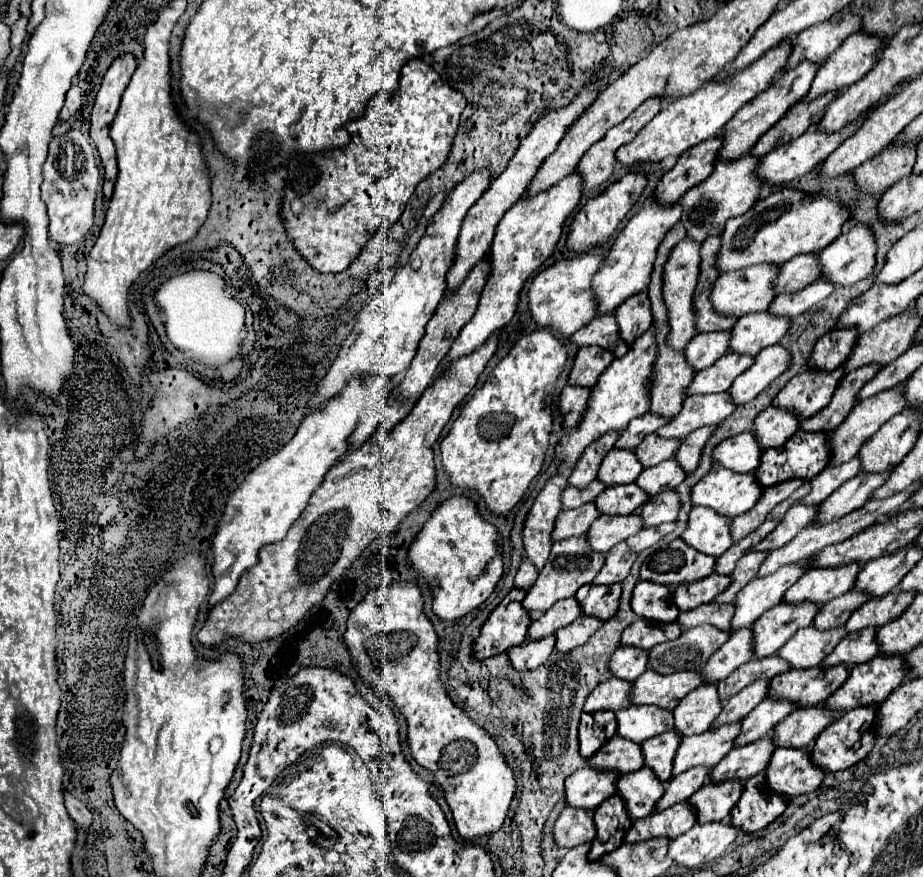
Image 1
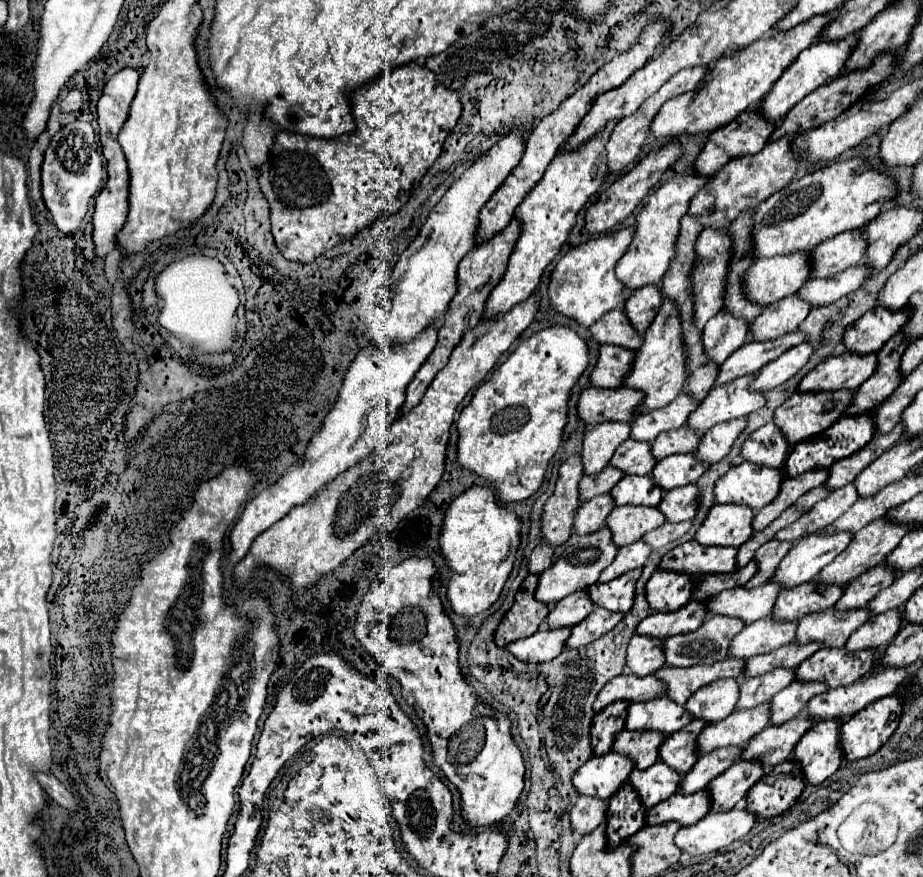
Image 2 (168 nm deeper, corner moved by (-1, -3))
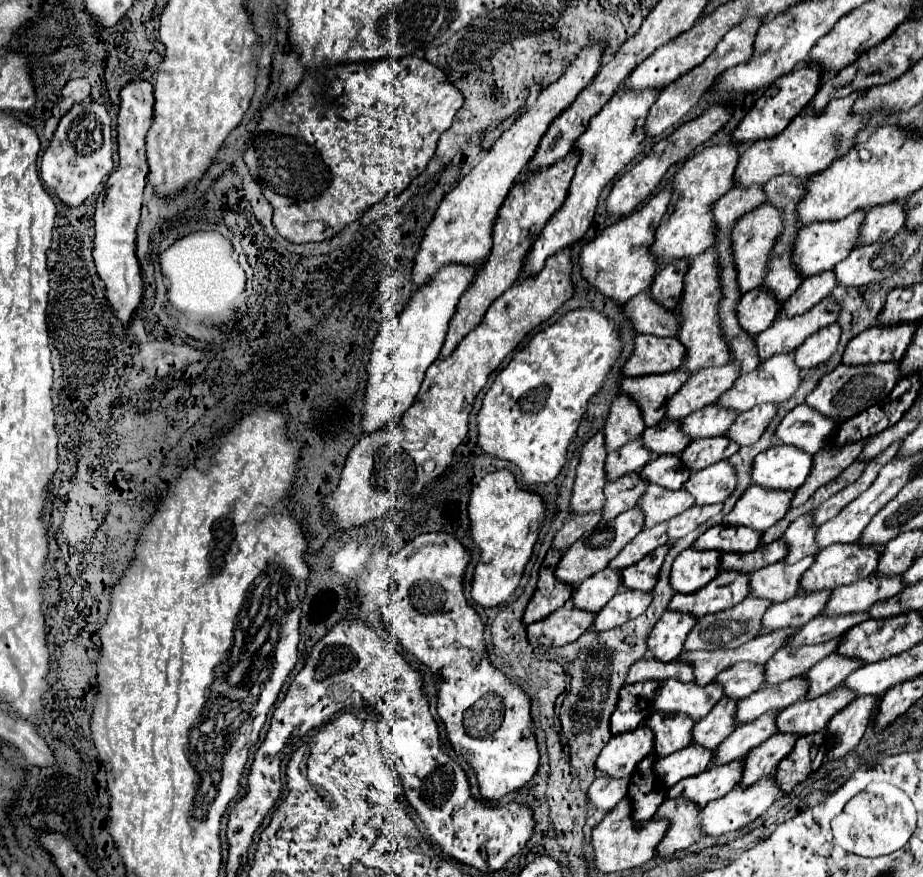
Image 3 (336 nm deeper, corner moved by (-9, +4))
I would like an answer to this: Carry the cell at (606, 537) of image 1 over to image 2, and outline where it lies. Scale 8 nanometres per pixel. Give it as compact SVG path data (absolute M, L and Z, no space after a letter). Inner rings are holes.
M616 507L606 517L606 527L612 533L612 543L624 547L638 541L644 533L660 527L664 515L656 507Z

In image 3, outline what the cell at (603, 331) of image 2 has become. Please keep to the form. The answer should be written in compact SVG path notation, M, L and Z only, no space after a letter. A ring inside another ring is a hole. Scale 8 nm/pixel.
M640 292L632 298L626 306L626 314L634 320L634 328L640 334L654 334L654 336L676 336L678 314L660 306L650 292Z

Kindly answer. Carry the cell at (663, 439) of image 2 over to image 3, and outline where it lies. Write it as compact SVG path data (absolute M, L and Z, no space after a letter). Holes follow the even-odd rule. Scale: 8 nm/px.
M710 404L702 410L696 410L684 418L684 430L690 434L690 438L712 438L724 434L730 424L736 420L736 410Z

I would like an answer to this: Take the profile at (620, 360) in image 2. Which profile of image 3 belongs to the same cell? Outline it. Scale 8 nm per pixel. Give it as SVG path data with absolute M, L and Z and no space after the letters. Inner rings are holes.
M640 334L636 338L636 350L624 364L624 376L646 376L678 370L684 362L686 348L676 338L658 338L652 334Z

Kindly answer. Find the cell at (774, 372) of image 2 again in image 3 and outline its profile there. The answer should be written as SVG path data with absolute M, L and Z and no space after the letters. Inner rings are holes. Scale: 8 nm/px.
M836 322L812 334L812 338L808 338L808 342L804 342L804 346L800 346L800 350L794 352L796 364L802 368L812 368L812 366L818 366L820 362L826 362L836 352L840 334L842 330L840 330L840 324Z

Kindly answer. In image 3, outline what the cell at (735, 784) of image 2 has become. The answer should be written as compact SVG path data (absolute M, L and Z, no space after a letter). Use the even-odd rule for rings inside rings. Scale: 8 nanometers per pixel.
M774 734L772 738L768 738L764 744L756 746L752 752L748 752L746 760L744 760L744 774L742 774L742 782L738 786L750 786L760 778L766 778L770 774L772 768L776 768L780 764L782 758L786 758L790 754L790 750L796 744L796 734Z

